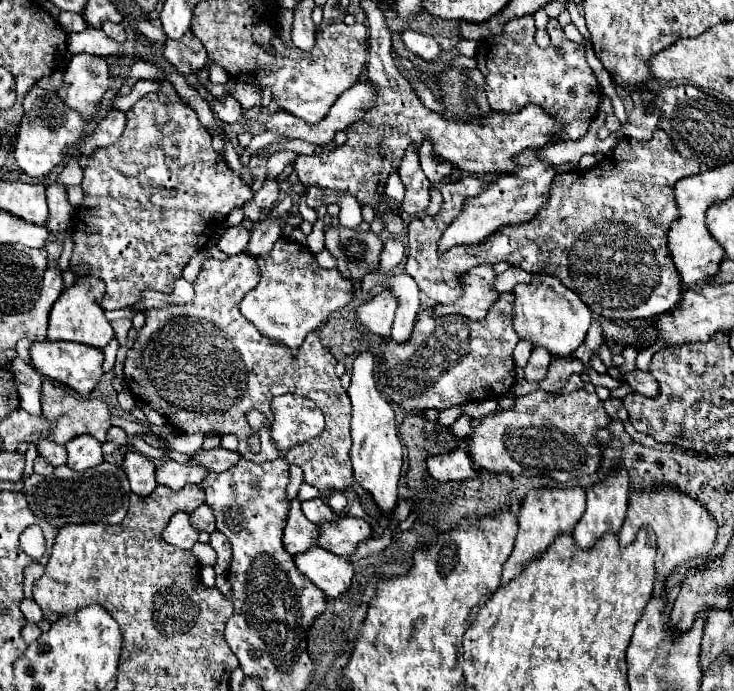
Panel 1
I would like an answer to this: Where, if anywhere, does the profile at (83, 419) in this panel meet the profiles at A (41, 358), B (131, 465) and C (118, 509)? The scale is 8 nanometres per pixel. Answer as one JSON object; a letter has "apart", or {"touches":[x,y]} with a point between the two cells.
{"A":{"touches":[73,390]},"B":"apart","C":"apart"}

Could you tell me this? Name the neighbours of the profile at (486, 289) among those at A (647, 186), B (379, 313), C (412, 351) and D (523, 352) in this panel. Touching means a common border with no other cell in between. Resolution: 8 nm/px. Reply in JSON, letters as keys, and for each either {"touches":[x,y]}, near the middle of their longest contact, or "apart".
{"A":{"touches":[463,283]},"B":"apart","C":{"touches":[465,315]},"D":"apart"}

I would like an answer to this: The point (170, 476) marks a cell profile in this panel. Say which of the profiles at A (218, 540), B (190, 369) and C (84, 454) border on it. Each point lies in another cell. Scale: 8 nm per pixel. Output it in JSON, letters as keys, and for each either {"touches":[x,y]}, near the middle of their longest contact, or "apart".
{"A":"apart","B":"apart","C":"apart"}

